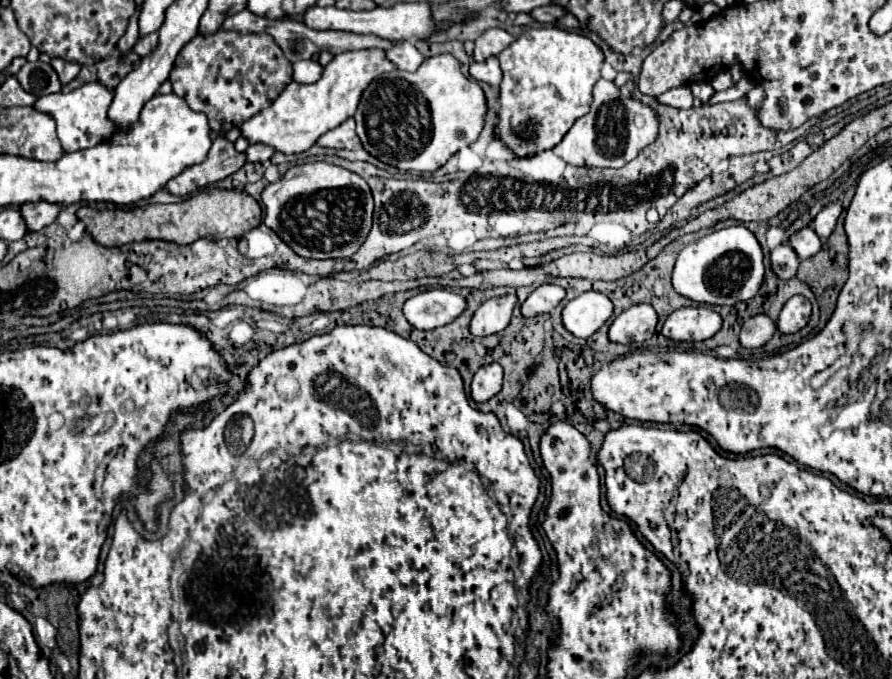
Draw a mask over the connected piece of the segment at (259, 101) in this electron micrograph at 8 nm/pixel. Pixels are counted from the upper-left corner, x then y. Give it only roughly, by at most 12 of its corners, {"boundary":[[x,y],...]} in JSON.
{"boundary":[[196,34],[174,92],[228,132],[266,110],[292,64],[266,34]]}

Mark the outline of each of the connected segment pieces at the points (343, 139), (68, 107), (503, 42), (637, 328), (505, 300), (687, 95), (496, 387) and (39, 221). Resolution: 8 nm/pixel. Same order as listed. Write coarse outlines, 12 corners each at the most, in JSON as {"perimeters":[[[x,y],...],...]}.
{"perimeters":[[[354,118],[322,134],[316,144],[352,150],[360,140]],[[100,80],[48,94],[34,108],[58,124],[64,152],[100,144],[118,128]],[[490,28],[476,38],[472,58],[498,56],[514,40],[504,28]],[[634,304],[614,318],[608,338],[638,344],[654,336],[658,316]],[[516,294],[486,300],[470,332],[490,336],[510,324]],[[688,86],[670,88],[658,102],[674,108],[690,108],[692,92]],[[482,366],[472,380],[474,402],[502,390],[502,366]],[[22,204],[20,212],[30,232],[52,224],[62,204]]]}

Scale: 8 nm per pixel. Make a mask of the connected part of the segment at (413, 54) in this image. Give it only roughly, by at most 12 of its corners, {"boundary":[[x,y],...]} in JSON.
{"boundary":[[398,42],[386,56],[402,70],[416,72],[424,56],[412,42]]}

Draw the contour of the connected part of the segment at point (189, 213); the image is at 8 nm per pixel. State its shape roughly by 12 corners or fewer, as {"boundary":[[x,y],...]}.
{"boundary":[[204,188],[178,204],[76,216],[98,244],[192,244],[260,224],[246,192]]}

